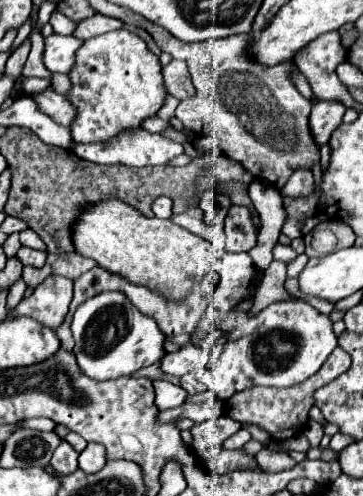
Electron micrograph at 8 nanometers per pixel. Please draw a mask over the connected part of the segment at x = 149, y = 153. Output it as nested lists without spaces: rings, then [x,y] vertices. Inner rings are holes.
[[[139,128],[135,132],[125,132],[123,136],[119,134],[117,138],[113,138],[107,146],[103,144],[75,144],[73,152],[83,158],[83,160],[89,160],[89,162],[95,162],[95,164],[123,164],[123,166],[157,166],[157,164],[167,164],[171,158],[183,154],[183,146],[165,138],[165,136],[159,136],[159,134],[149,134],[147,130]]]

